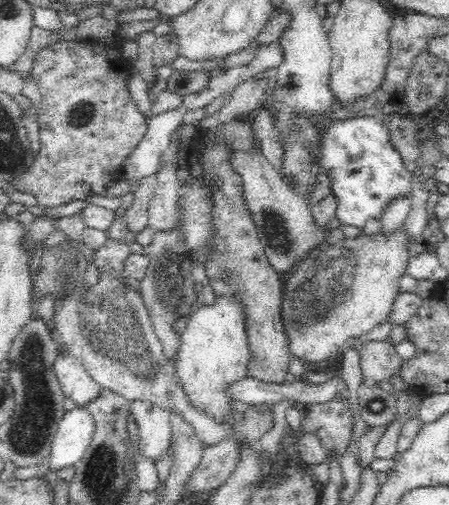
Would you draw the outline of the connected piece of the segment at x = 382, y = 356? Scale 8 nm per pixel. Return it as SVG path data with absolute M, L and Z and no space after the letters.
M368 342L359 350L361 376L364 382L374 385L392 383L401 370L403 359L396 353L392 343Z

